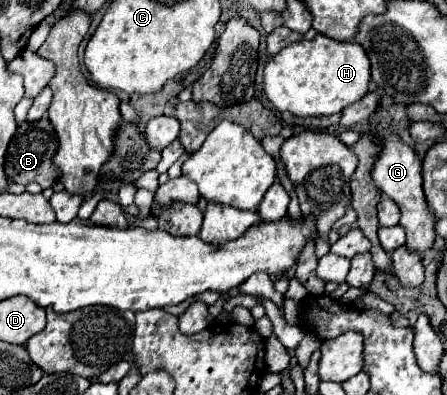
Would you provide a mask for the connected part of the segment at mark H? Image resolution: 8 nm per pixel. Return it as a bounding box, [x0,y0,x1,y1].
[264,34,370,118]

